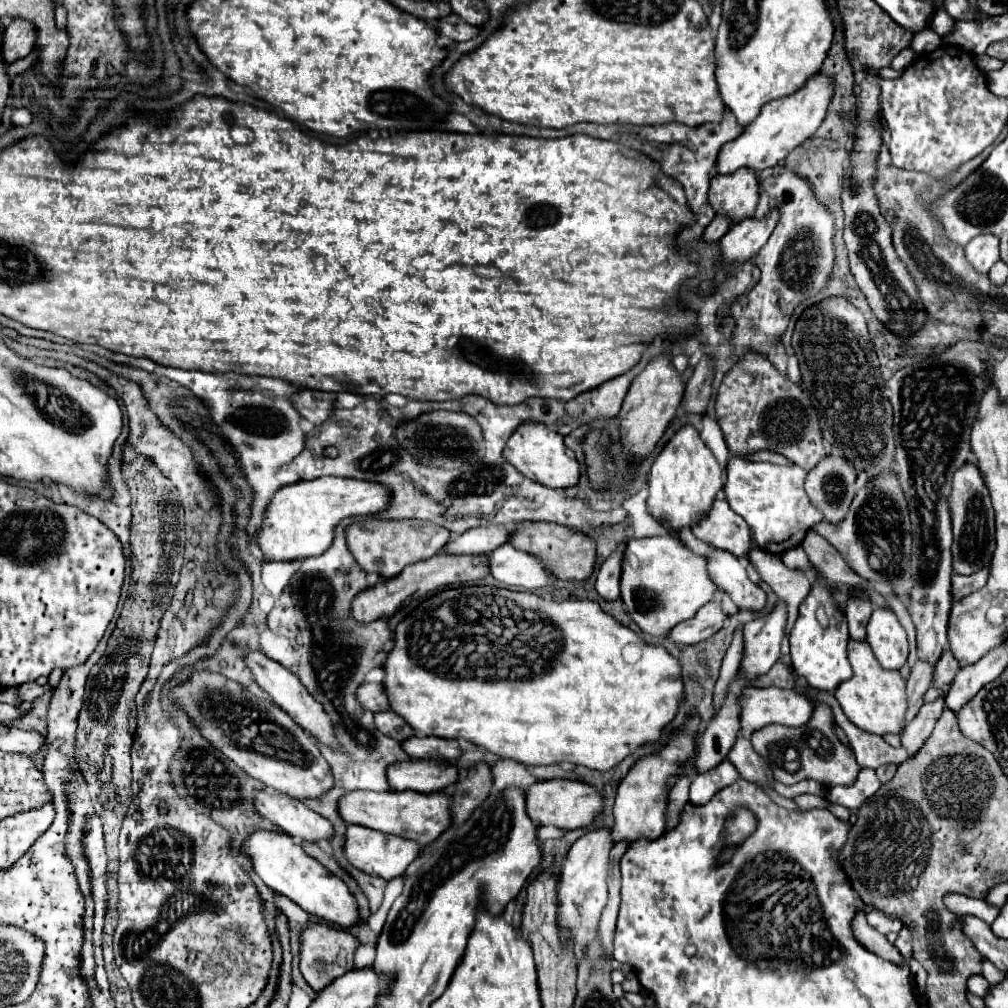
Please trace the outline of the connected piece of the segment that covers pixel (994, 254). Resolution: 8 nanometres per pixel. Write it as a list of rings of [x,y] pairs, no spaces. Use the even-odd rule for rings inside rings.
[[[994,235],[974,237],[964,247],[964,251],[966,251],[966,257],[968,257],[970,265],[978,273],[988,273],[990,267],[1000,259],[1000,245],[998,245],[998,237],[994,237]]]

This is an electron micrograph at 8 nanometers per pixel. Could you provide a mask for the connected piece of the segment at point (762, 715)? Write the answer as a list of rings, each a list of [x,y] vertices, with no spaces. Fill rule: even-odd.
[[[754,687],[746,689],[742,695],[742,727],[762,729],[766,725],[786,725],[786,727],[802,727],[810,721],[814,713],[814,703],[794,691],[780,687]]]

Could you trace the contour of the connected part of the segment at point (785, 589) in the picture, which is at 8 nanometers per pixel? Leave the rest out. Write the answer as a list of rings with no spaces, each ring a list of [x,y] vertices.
[[[752,549],[750,551],[750,563],[758,569],[762,581],[766,581],[772,591],[778,595],[778,599],[786,605],[788,611],[788,623],[786,623],[786,631],[784,631],[784,639],[782,639],[782,649],[780,649],[780,661],[786,663],[788,669],[792,669],[790,665],[790,647],[788,647],[788,633],[792,631],[796,617],[798,617],[798,607],[800,603],[806,599],[806,595],[810,593],[812,587],[812,579],[802,573],[802,571],[790,571],[786,569],[786,565],[782,563],[780,555],[772,555],[766,553],[764,549]]]

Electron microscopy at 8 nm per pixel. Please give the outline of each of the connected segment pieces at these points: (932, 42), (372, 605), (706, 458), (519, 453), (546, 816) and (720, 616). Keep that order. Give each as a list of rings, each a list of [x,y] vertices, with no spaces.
[[[926,29],[918,35],[914,35],[912,39],[912,49],[922,55],[922,53],[932,53],[934,49],[938,49],[942,45],[942,37],[936,35],[932,29]]]
[[[434,555],[430,559],[418,561],[414,565],[408,565],[398,577],[386,579],[382,585],[370,587],[362,591],[354,603],[352,603],[352,617],[358,623],[370,623],[380,617],[392,617],[406,601],[412,597],[424,597],[436,591],[442,591],[452,585],[462,585],[462,583],[474,583],[490,575],[490,565],[488,565],[488,555]]]
[[[692,425],[682,427],[654,459],[648,479],[648,511],[650,515],[666,527],[668,533],[680,533],[700,523],[708,515],[716,493],[724,487],[724,471],[714,459],[712,451],[702,443],[698,431]]]
[[[522,423],[514,435],[508,439],[504,457],[512,463],[524,477],[546,485],[550,489],[568,489],[576,487],[580,479],[580,463],[574,457],[568,457],[562,435],[554,433],[542,423]]]
[[[552,779],[526,787],[526,811],[536,825],[554,825],[566,831],[588,829],[594,825],[596,817],[604,813],[604,799],[588,783],[570,779]]]
[[[706,603],[694,619],[684,621],[682,625],[676,625],[670,633],[668,639],[684,645],[694,645],[698,641],[704,641],[706,637],[718,633],[722,625],[726,625],[728,613],[722,609],[720,603]]]

